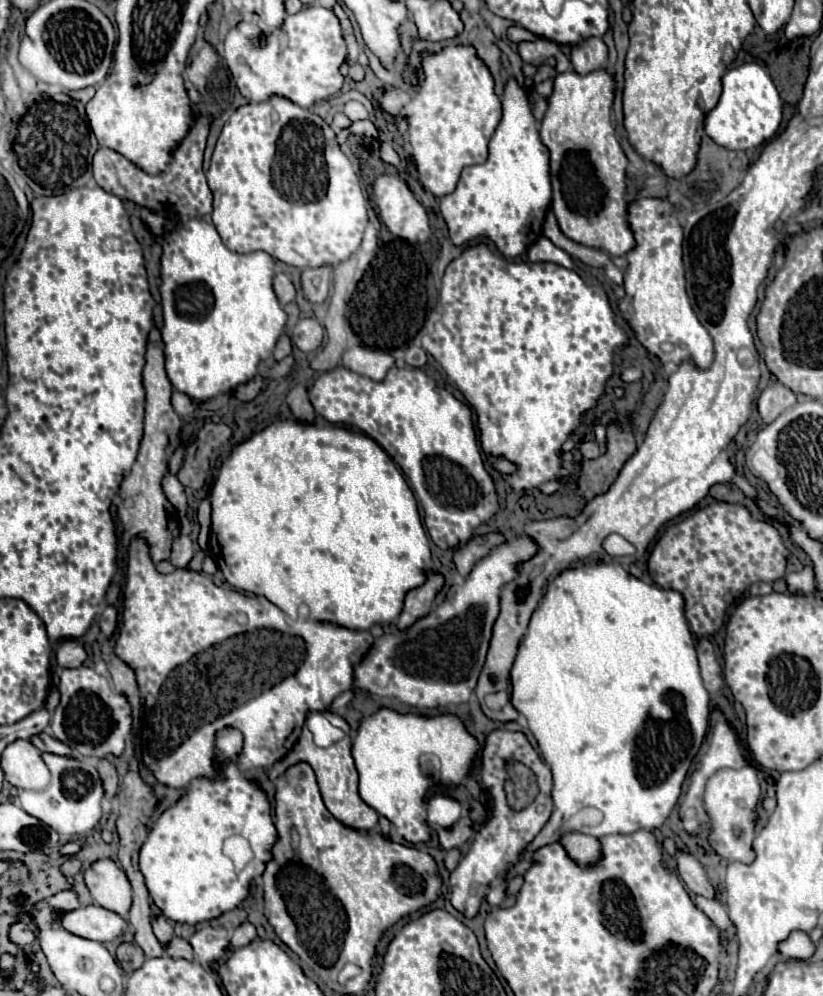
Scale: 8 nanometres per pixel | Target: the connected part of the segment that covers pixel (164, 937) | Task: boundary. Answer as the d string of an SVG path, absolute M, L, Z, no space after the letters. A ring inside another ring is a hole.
M152 915L152 929L154 929L154 935L158 937L158 941L162 945L166 945L174 937L172 923L164 915Z

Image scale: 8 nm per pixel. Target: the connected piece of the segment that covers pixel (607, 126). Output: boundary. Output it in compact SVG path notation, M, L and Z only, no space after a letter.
M598 69L586 75L576 71L558 73L554 79L554 93L548 99L548 111L540 125L540 139L550 151L552 177L552 211L566 237L586 247L606 251L608 255L626 255L634 247L634 237L626 221L626 155L616 139L610 109L614 99L614 79L608 71Z

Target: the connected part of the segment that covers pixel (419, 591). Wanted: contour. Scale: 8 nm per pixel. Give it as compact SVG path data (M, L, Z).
M430 571L426 575L426 583L422 587L416 587L414 591L410 591L406 595L406 603L404 603L404 611L398 619L398 629L406 629L410 627L416 619L420 619L422 615L428 615L430 605L436 597L436 593L442 589L444 585L444 577L440 573Z

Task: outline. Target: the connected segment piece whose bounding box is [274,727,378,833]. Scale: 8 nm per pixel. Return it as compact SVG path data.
M304 727L298 743L294 745L294 749L274 765L274 769L280 767L280 775L296 765L296 763L308 763L314 773L316 773L316 781L318 781L318 787L320 787L320 793L322 793L322 799L324 799L324 805L326 809L346 827L352 827L356 831L374 831L376 825L378 825L378 813L368 807L360 795L358 795L358 773L356 773L356 767L354 767L354 759L352 759L352 753L350 753L350 747L352 747L352 741L350 737L344 737L342 741L334 743L332 747L328 749L322 749L322 747L316 747L314 741L312 741L312 733Z

